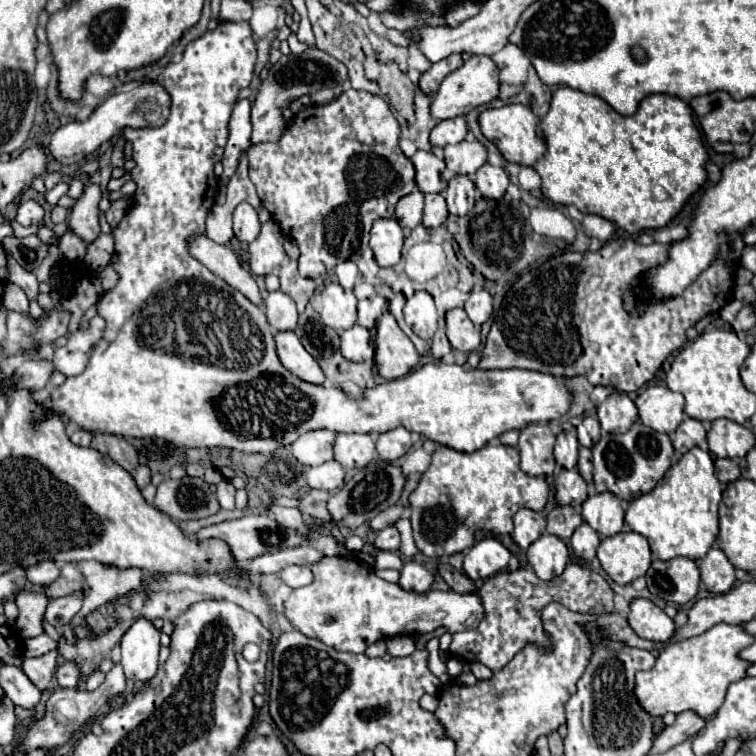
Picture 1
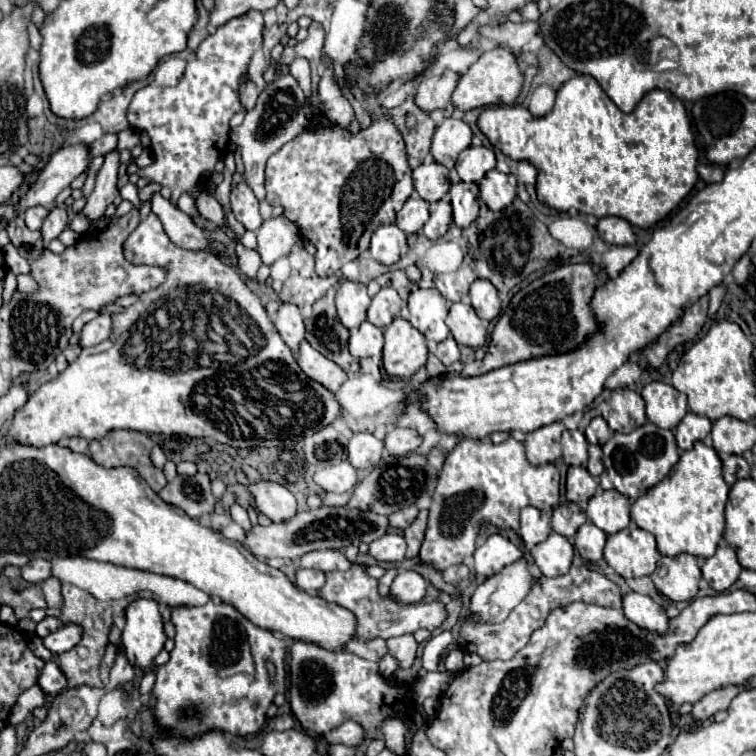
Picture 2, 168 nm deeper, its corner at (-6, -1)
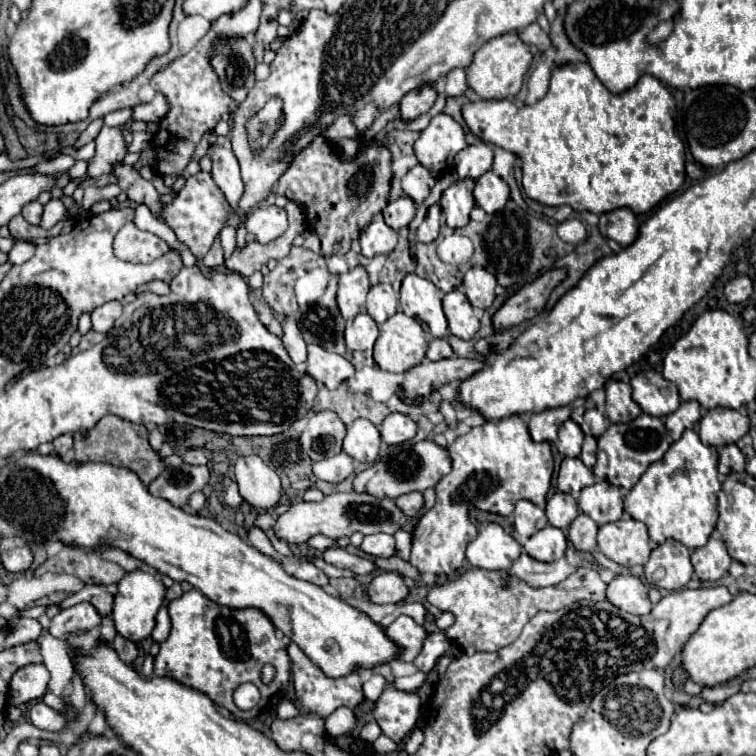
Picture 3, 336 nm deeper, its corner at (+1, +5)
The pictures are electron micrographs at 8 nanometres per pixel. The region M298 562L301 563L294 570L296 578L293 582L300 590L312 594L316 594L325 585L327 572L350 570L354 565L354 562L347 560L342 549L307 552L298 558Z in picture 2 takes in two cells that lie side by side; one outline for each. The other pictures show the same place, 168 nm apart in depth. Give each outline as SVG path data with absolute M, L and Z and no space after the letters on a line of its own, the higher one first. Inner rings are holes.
M322 549L307 552L307 554L298 558L298 562L301 562L298 563L299 567L321 570L324 573L350 570L354 565L354 562L347 560L342 549Z
M297 567L294 571L296 578L293 582L304 592L316 594L325 585L326 573L321 572L321 570Z

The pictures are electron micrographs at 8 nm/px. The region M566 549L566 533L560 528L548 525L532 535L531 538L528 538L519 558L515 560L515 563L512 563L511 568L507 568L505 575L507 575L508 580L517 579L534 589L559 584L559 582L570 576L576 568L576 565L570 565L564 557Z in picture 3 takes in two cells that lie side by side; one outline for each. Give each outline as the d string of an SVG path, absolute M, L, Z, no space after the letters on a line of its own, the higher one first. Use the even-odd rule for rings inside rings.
M548 525L528 538L522 550L534 560L550 563L563 558L566 549L566 533L560 528Z
M522 551L515 563L512 563L511 568L507 568L505 575L507 575L508 580L517 579L525 582L527 586L538 589L559 584L570 576L575 568L576 565L570 565L565 557L546 563L534 560Z

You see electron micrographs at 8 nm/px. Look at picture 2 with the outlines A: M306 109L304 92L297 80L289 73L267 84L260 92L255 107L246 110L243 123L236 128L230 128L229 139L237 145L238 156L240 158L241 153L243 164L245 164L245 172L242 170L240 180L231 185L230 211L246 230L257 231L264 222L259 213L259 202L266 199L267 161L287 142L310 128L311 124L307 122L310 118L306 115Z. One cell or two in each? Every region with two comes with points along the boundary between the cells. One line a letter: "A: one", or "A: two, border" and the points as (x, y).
A: two, border (241, 176), (250, 188), (259, 201)

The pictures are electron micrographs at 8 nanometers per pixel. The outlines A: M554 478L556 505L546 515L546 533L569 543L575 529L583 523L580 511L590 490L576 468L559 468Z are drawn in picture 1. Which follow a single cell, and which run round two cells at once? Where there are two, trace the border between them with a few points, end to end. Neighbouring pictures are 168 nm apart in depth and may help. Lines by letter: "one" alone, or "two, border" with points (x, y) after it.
A: two, border (556, 505), (570, 505), (579, 514)

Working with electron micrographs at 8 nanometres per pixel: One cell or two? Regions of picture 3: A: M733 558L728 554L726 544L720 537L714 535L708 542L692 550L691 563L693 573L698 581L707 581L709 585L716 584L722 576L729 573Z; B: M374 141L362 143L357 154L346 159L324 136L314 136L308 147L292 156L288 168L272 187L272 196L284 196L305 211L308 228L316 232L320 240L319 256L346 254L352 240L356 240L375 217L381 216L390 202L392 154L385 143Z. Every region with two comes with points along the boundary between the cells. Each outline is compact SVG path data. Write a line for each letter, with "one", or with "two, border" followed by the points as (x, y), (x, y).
A: one
B: one

